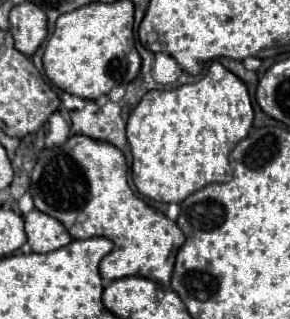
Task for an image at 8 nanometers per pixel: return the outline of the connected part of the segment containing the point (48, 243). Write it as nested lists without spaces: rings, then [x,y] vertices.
[[[37,209],[25,215],[25,233],[27,243],[35,253],[49,253],[71,243],[71,235],[67,233],[67,229],[57,219]]]

